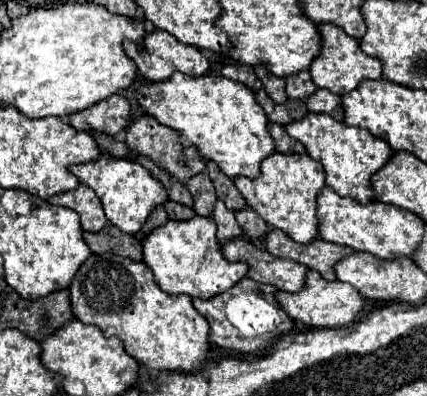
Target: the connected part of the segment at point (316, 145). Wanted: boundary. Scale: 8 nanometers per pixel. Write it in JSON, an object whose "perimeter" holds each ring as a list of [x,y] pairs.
{"perimeter":[[[307,114],[303,120],[291,122],[285,126],[287,134],[301,144],[305,144],[309,156],[323,164],[327,174],[327,186],[333,188],[339,196],[369,204],[373,200],[371,176],[381,170],[393,156],[391,146],[363,128],[351,128],[345,122],[337,122],[329,114]]]}

